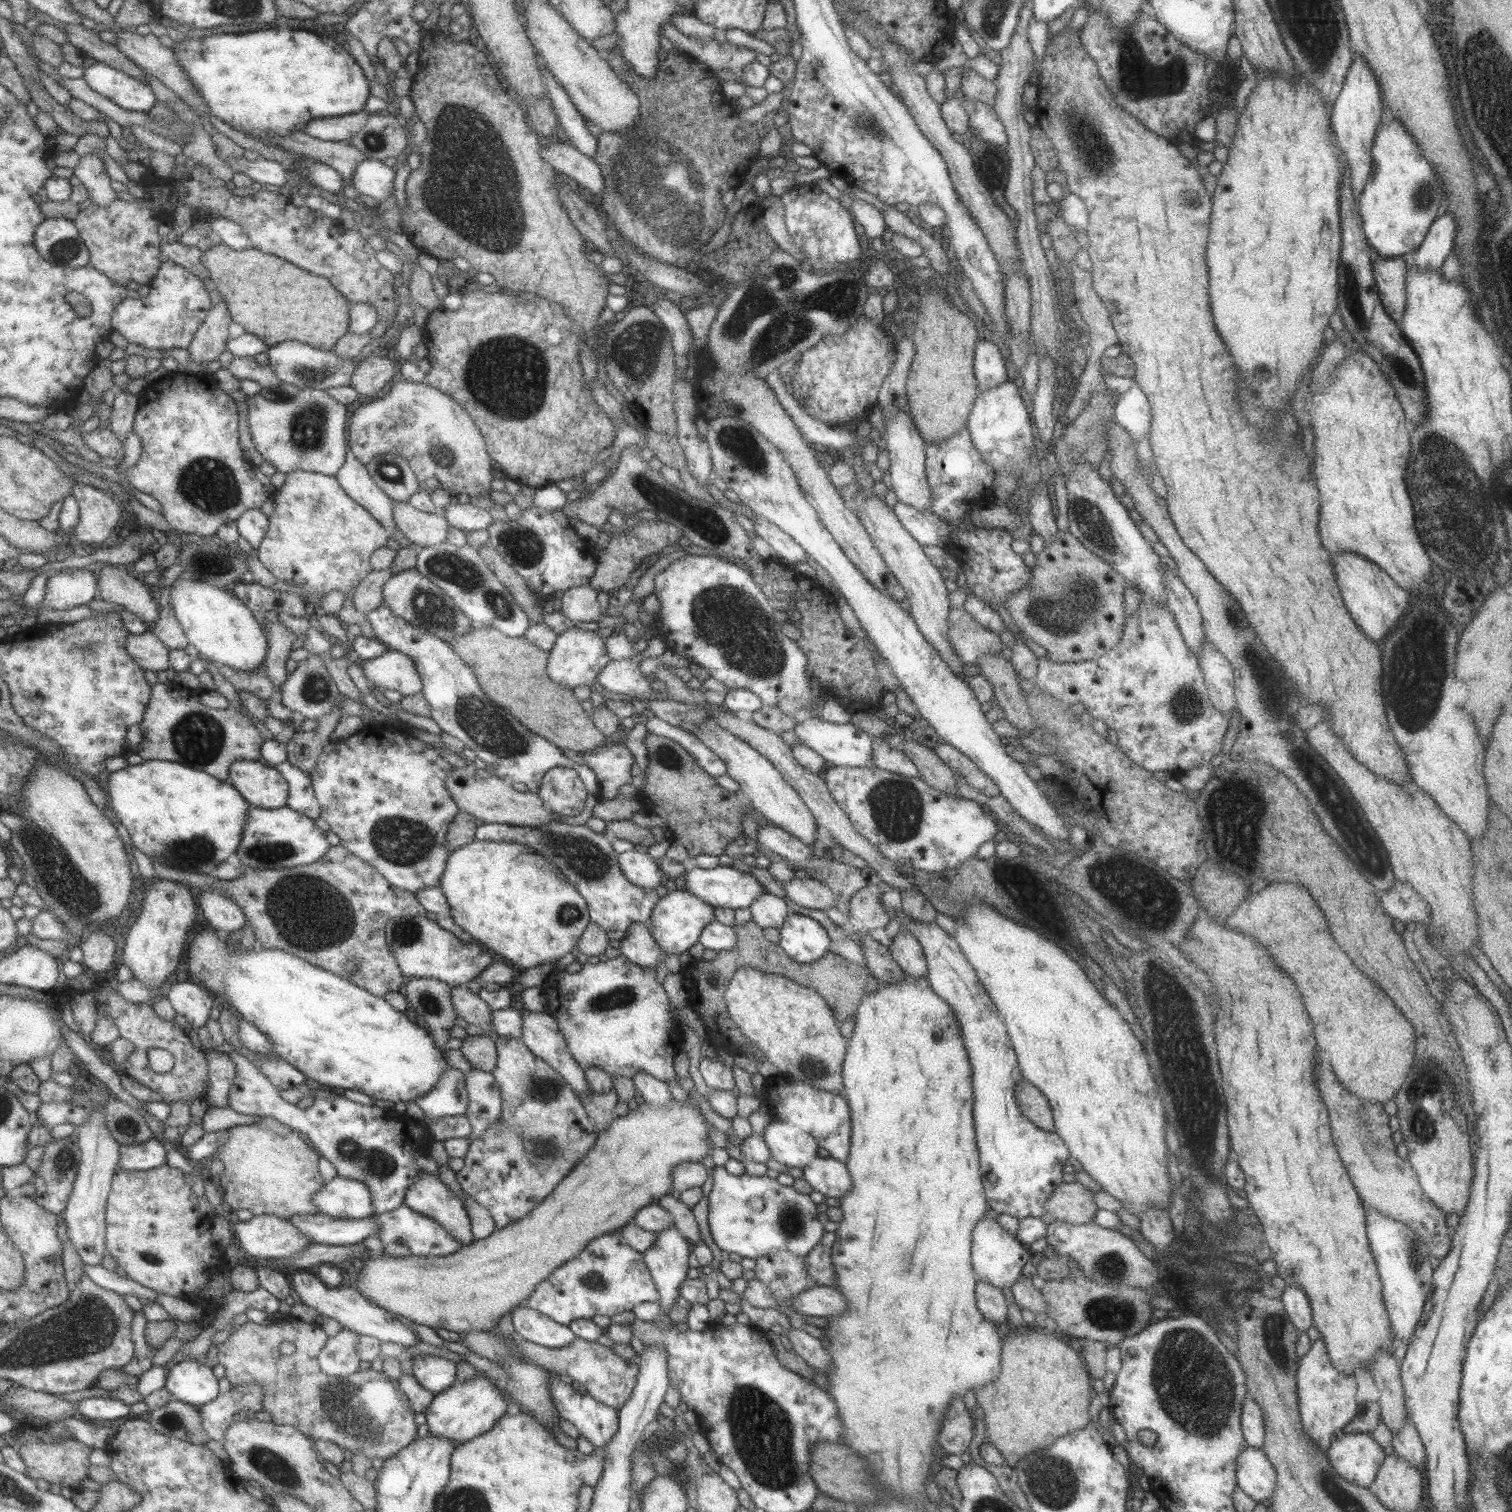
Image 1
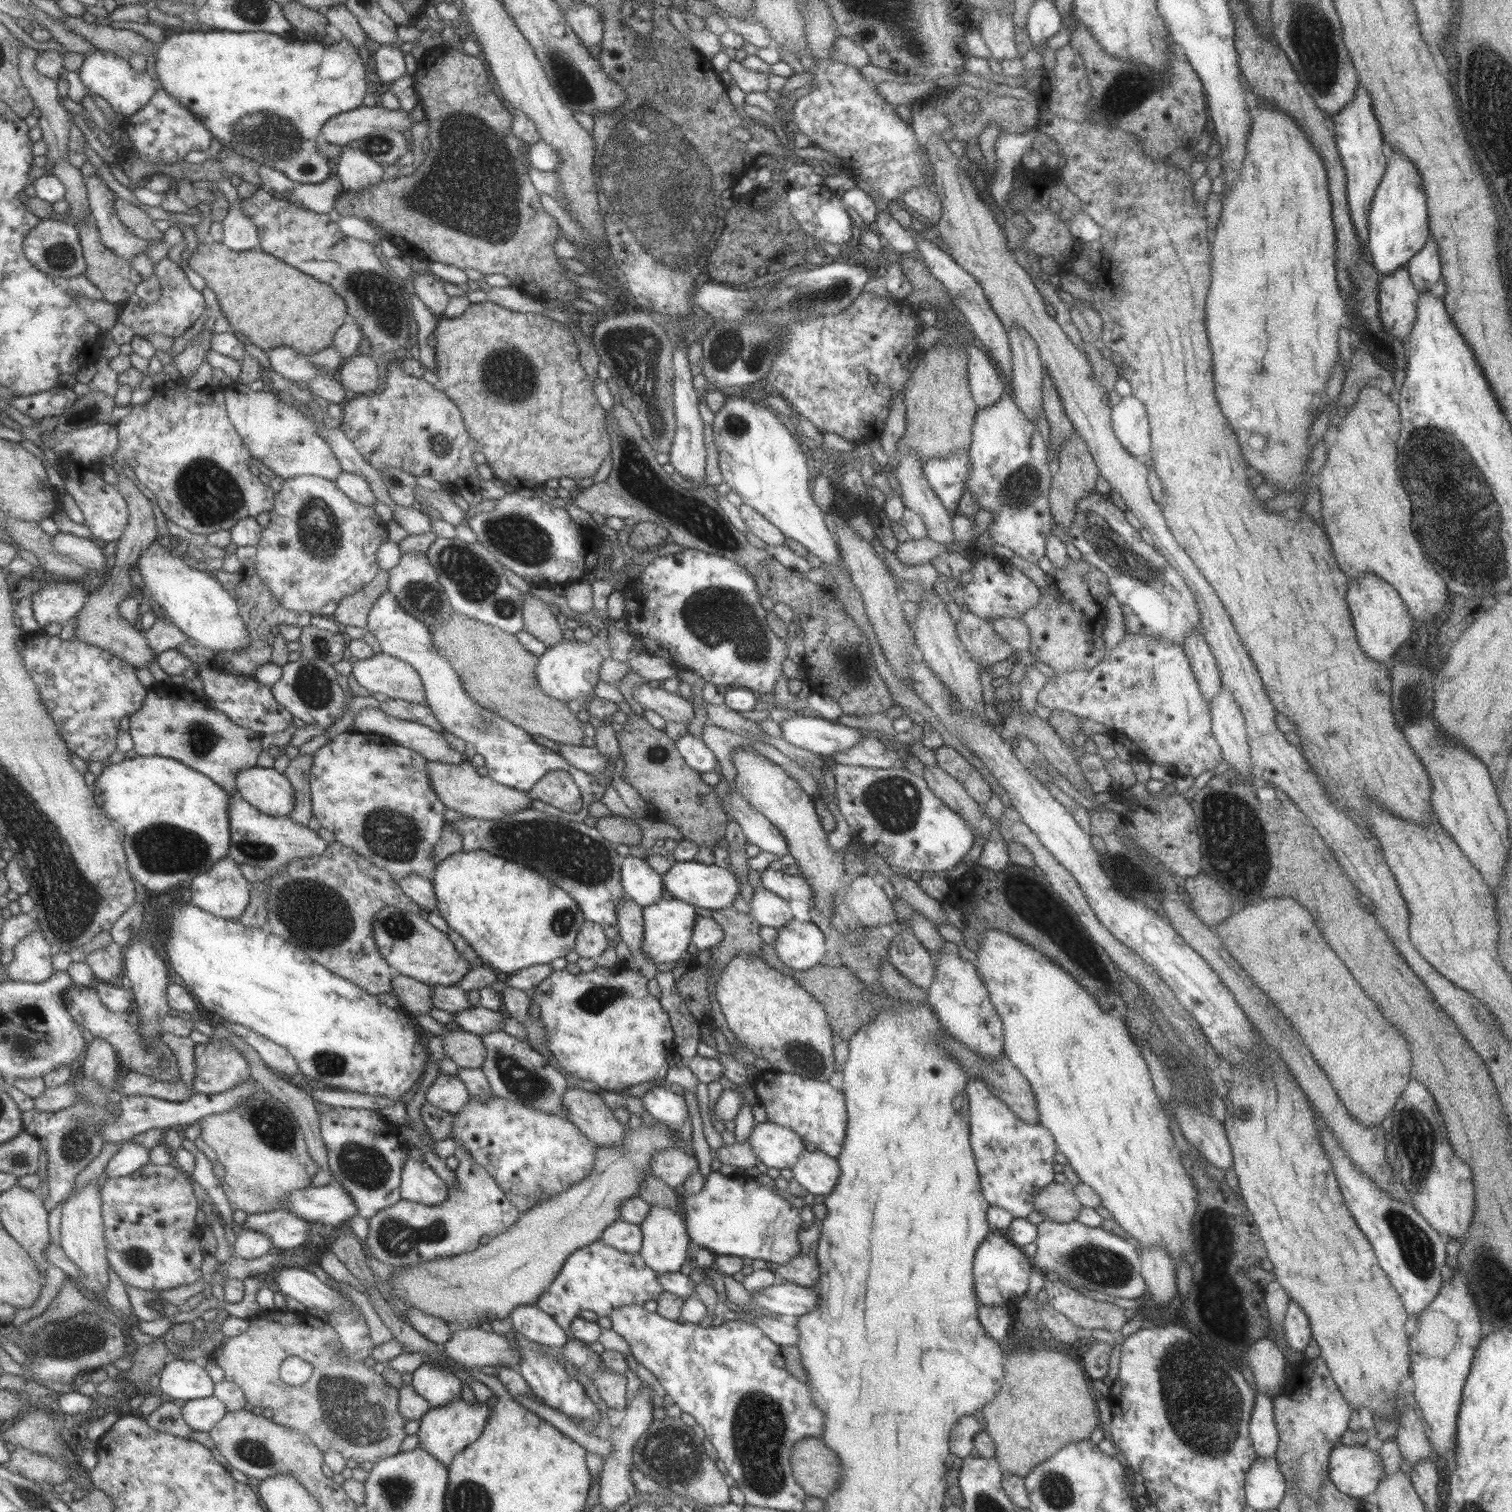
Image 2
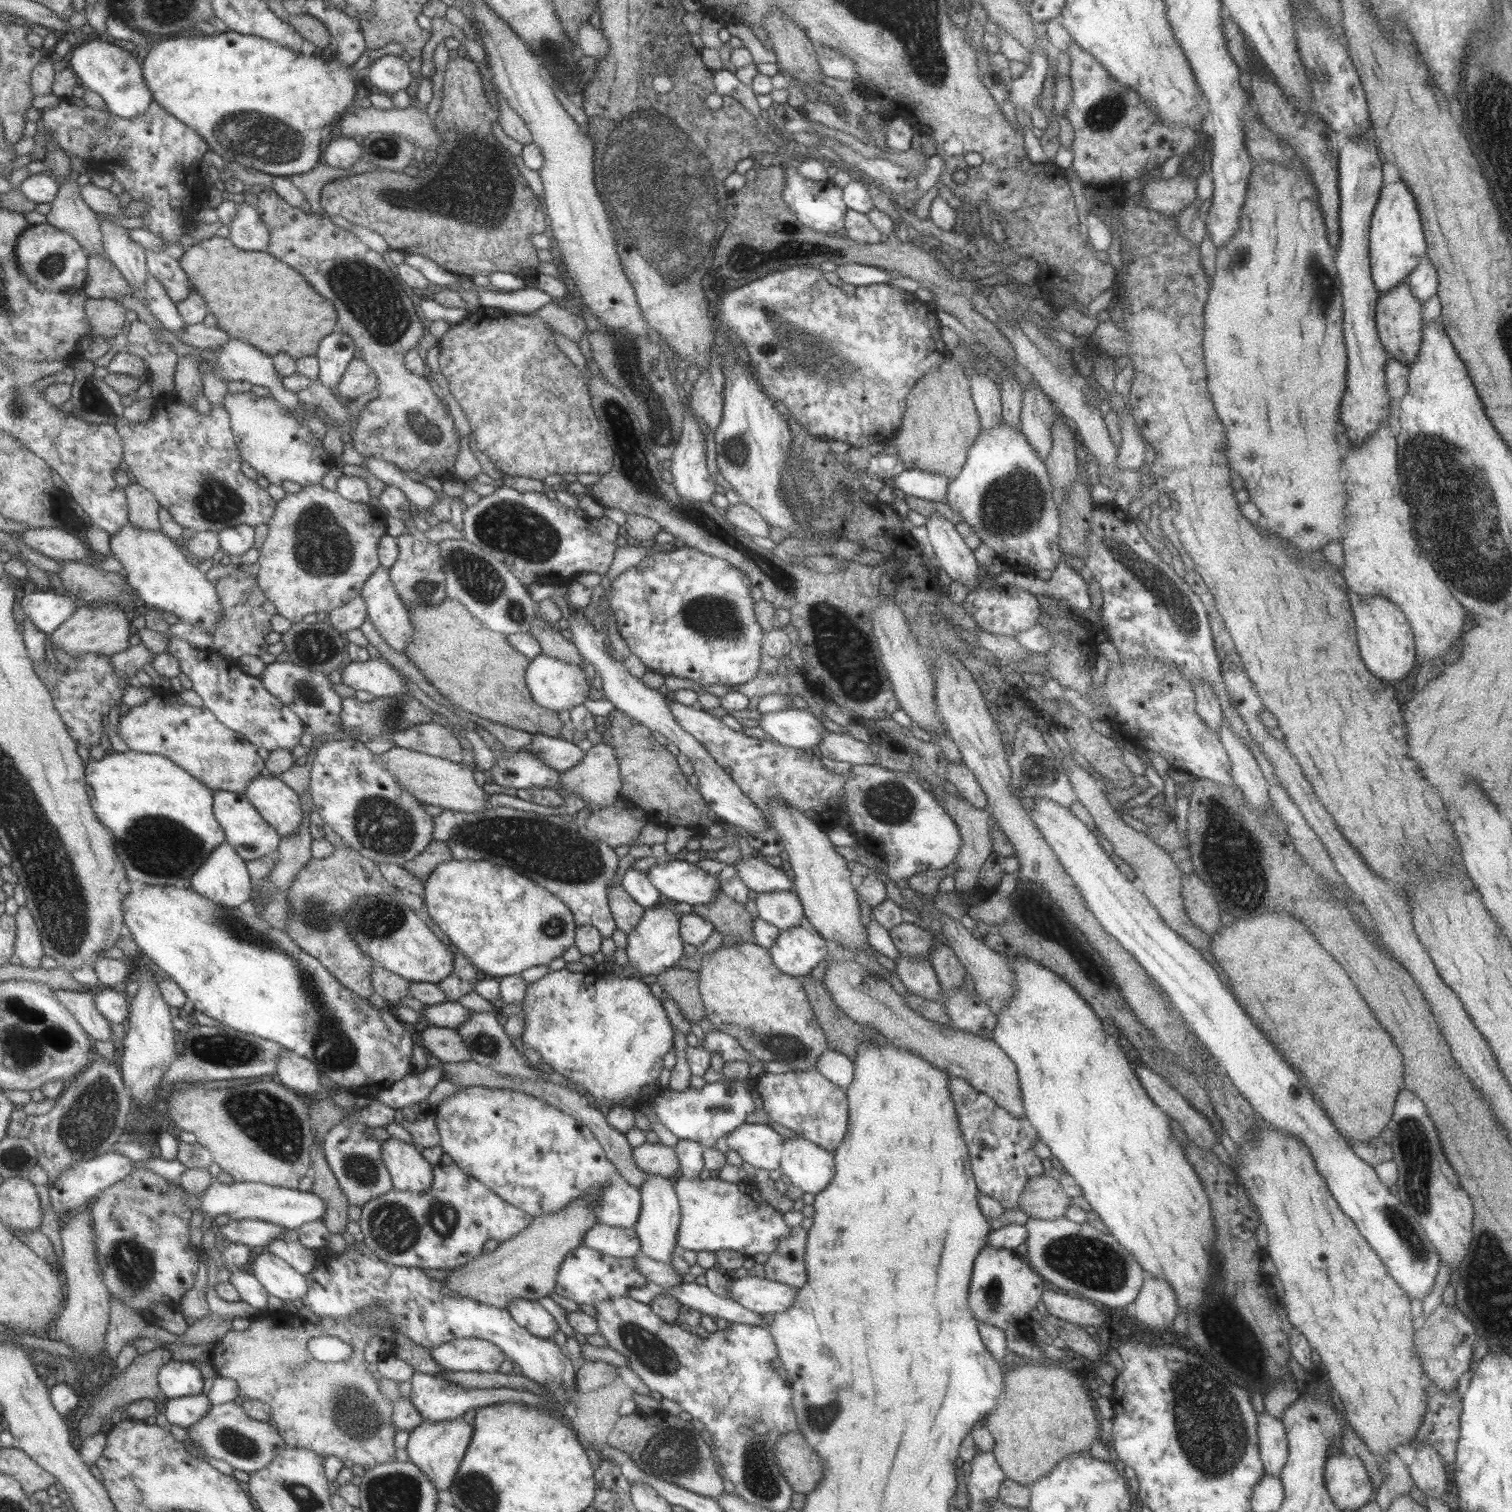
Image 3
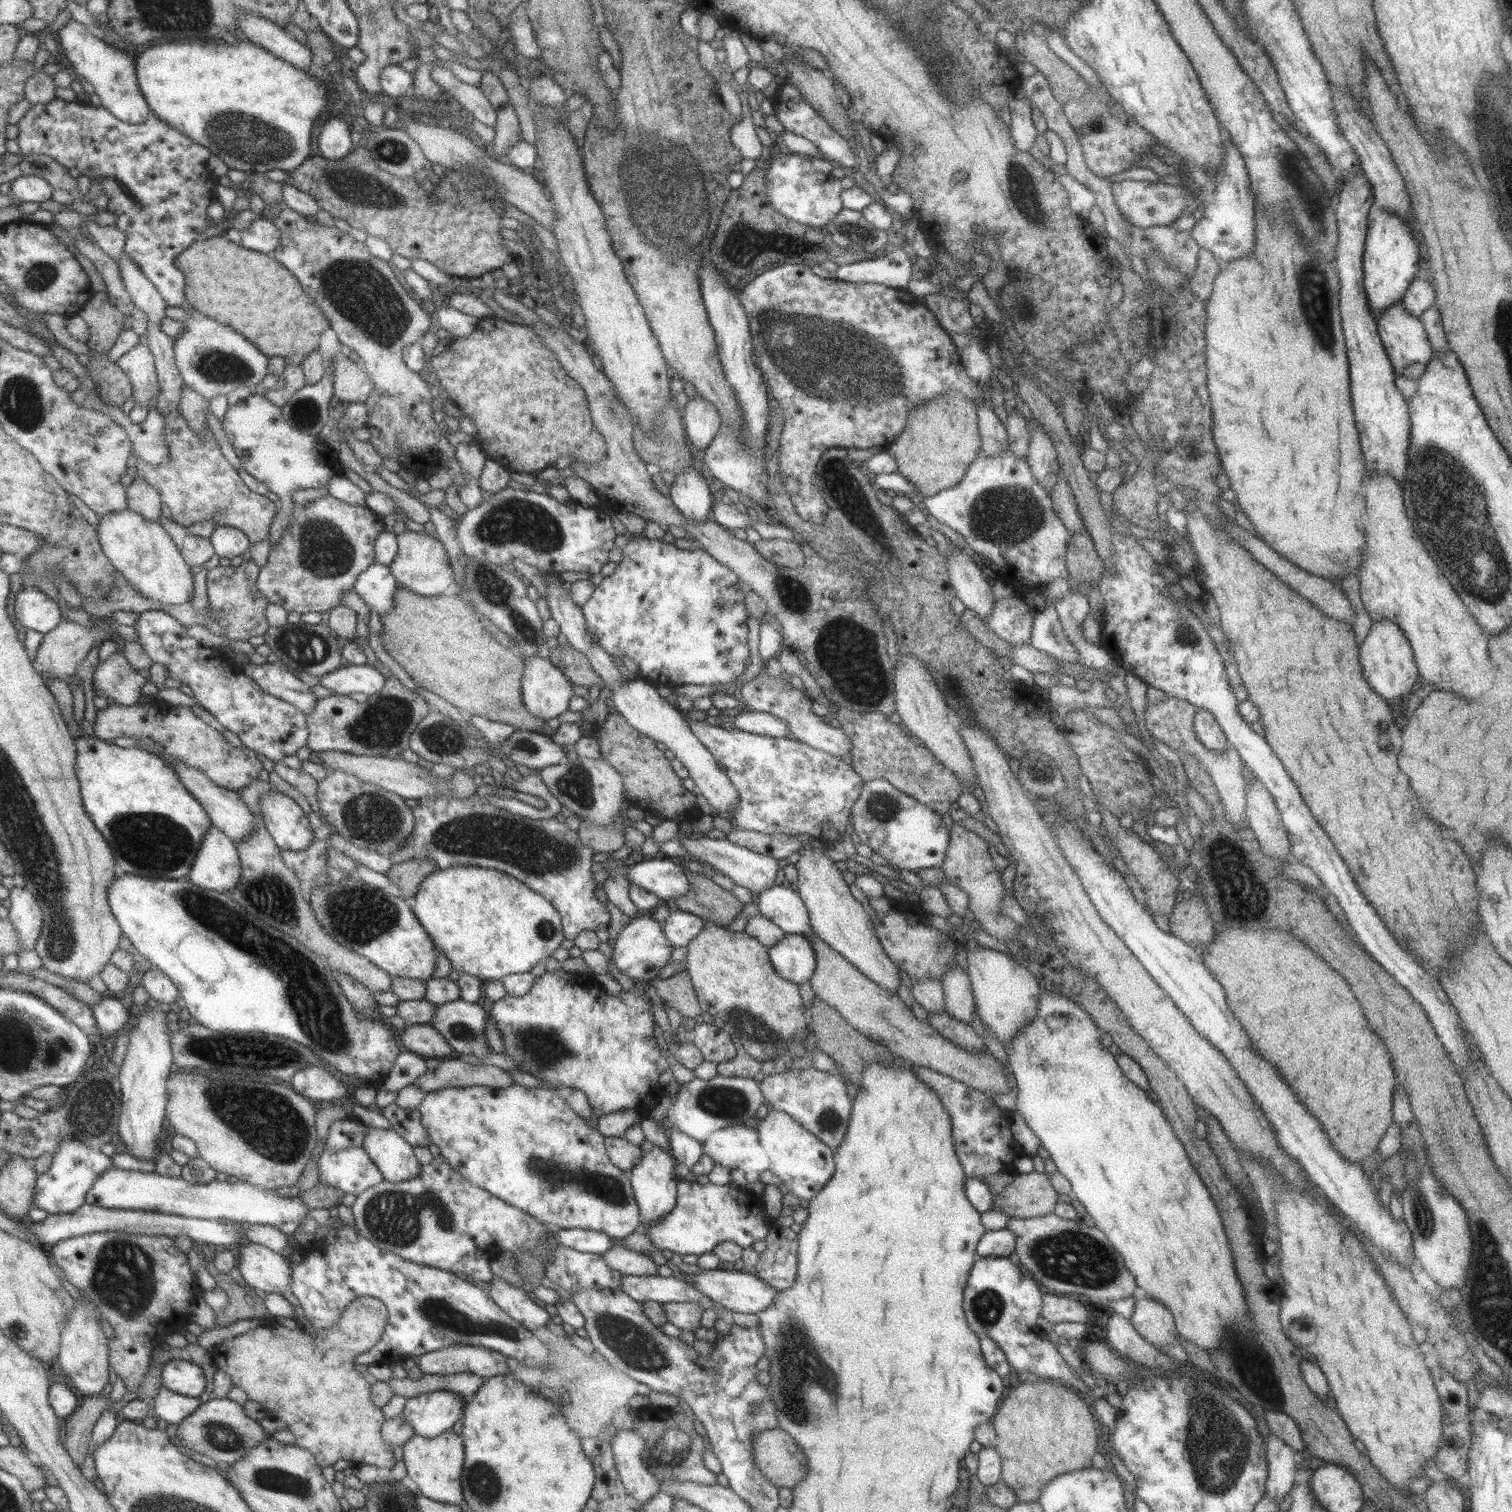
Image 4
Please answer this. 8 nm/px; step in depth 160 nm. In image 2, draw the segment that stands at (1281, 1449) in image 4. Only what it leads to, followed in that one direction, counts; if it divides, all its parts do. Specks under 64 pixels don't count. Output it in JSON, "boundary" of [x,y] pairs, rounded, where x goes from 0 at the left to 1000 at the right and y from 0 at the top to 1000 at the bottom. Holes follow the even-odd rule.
{"boundary":[[[837,921],[830,923],[825,946],[832,964],[843,964],[845,947],[842,940],[841,925]]]}

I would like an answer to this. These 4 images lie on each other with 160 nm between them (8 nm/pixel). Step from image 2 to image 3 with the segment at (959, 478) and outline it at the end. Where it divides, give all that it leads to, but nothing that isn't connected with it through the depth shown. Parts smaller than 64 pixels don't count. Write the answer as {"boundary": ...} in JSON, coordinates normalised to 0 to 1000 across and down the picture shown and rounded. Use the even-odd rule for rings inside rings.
{"boundary":[[[597,310],[586,318],[595,327],[600,327],[617,332],[624,332],[627,319],[622,313],[606,310]]]}

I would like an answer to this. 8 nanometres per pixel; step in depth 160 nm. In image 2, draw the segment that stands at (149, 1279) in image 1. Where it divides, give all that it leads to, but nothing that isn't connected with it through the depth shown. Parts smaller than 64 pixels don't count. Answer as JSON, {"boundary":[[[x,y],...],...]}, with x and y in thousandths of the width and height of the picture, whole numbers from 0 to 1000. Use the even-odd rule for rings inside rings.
{"boundary":[[[97,770],[89,776],[77,780],[70,779],[67,788],[67,803],[71,821],[73,837],[82,847],[83,851],[106,854],[118,850],[124,850],[133,844],[132,836],[134,833],[134,826],[132,823],[132,812],[129,811],[130,794],[127,783],[122,775],[114,771]]]}

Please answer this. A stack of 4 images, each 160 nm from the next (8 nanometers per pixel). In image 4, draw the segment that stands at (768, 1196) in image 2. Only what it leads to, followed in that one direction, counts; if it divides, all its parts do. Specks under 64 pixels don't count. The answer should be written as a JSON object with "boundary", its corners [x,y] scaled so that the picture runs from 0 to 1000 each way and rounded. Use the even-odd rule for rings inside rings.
{"boundary":[[[450,781],[447,783],[447,796],[442,802],[430,810],[423,810],[422,814],[425,814],[435,827],[443,827],[448,829],[462,831],[470,829],[475,821],[483,821],[491,825],[499,820],[505,820],[510,812],[511,806],[499,794],[498,790],[492,786],[482,784],[462,783],[461,781]]]}

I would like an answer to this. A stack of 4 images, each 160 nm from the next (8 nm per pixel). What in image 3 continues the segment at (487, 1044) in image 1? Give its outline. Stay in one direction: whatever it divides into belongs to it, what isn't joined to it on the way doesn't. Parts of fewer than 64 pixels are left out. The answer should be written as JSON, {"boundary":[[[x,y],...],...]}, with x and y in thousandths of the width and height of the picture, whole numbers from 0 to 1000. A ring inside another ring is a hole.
{"boundary":[[[283,679],[277,684],[277,688],[281,695],[290,700],[292,704],[312,701],[309,691],[298,680]]]}

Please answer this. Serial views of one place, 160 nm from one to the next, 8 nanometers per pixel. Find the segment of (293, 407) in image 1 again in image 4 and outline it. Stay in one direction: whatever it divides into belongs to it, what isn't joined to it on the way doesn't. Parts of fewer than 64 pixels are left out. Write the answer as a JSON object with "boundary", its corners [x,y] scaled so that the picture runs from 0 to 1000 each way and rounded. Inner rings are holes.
{"boundary":[[[172,260],[165,261],[162,265],[155,269],[151,269],[147,274],[147,284],[151,289],[153,296],[159,305],[159,310],[174,319],[178,325],[181,325],[185,331],[185,336],[181,342],[177,351],[177,356],[179,358],[179,362],[186,358],[187,353],[193,345],[193,336],[194,333],[192,331],[192,327],[199,323],[213,323],[215,323],[217,317],[222,315],[219,310],[218,296],[210,288],[202,288],[198,284],[194,283],[190,279],[187,278],[186,270],[182,269]]]}

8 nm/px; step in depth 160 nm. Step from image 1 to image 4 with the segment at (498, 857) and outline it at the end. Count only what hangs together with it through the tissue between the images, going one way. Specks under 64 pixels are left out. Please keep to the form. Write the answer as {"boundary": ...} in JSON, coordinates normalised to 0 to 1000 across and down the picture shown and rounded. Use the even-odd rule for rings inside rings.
{"boundary":[[[302,572],[294,575],[288,575],[286,577],[284,577],[280,581],[278,585],[277,585],[274,589],[274,598],[272,599],[272,602],[273,603],[274,607],[277,609],[277,611],[280,613],[280,615],[284,618],[286,624],[290,627],[294,632],[294,634],[297,635],[298,640],[301,640],[304,644],[307,643],[308,644],[315,646],[319,649],[331,648],[331,647],[335,644],[351,643],[354,638],[360,634],[364,632],[365,630],[369,627],[371,622],[373,621],[370,604],[364,599],[362,595],[360,595],[357,591],[349,587],[349,586],[345,585],[345,583],[343,583],[341,581],[330,577],[329,575],[318,574],[317,573]]]}

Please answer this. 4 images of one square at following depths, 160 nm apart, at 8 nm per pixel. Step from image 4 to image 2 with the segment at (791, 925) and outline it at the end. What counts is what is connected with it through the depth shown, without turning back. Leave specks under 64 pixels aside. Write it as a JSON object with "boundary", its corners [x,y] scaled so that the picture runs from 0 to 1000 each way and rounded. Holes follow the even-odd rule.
{"boundary":[[[509,589],[498,590],[495,599],[496,604],[503,612],[516,614],[524,608],[521,596]]]}

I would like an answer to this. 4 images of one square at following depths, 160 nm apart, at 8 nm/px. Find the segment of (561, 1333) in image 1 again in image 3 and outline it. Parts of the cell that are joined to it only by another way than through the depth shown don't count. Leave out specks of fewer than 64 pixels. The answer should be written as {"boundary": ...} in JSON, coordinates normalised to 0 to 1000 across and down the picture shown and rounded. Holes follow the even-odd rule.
{"boundary":[[[339,858],[339,861],[335,862],[335,866],[343,877],[348,878],[355,885],[366,885],[366,882],[369,878],[366,872],[354,860]]]}

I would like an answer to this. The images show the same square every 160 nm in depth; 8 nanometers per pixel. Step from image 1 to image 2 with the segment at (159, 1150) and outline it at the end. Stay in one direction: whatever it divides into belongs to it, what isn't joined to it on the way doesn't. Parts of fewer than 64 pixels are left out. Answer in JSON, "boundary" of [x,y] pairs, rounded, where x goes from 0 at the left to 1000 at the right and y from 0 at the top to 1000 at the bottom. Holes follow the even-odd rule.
{"boundary":[[[83,755],[80,759],[71,769],[68,777],[70,779],[77,780],[91,775],[95,771],[100,770],[99,761],[100,758],[94,758],[91,756]]]}

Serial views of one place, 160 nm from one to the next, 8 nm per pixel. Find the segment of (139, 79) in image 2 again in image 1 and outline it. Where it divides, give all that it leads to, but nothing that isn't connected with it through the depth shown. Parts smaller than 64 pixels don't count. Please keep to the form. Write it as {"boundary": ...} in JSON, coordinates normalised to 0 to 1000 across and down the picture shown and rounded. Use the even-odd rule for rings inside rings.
{"boundary":[[[64,40],[56,46],[55,51],[62,60],[68,62],[80,71],[100,74],[104,70],[104,65],[99,56],[72,42]]]}

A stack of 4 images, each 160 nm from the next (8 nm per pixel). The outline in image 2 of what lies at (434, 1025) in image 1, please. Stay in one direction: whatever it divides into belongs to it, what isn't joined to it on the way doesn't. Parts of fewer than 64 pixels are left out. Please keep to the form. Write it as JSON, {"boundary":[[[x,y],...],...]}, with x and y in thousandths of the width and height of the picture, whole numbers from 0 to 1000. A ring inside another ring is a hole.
{"boundary":[[[263,643],[258,647],[257,651],[258,657],[263,659],[264,665],[269,669],[276,671],[283,670],[284,667],[287,666],[284,662],[284,651]]]}

